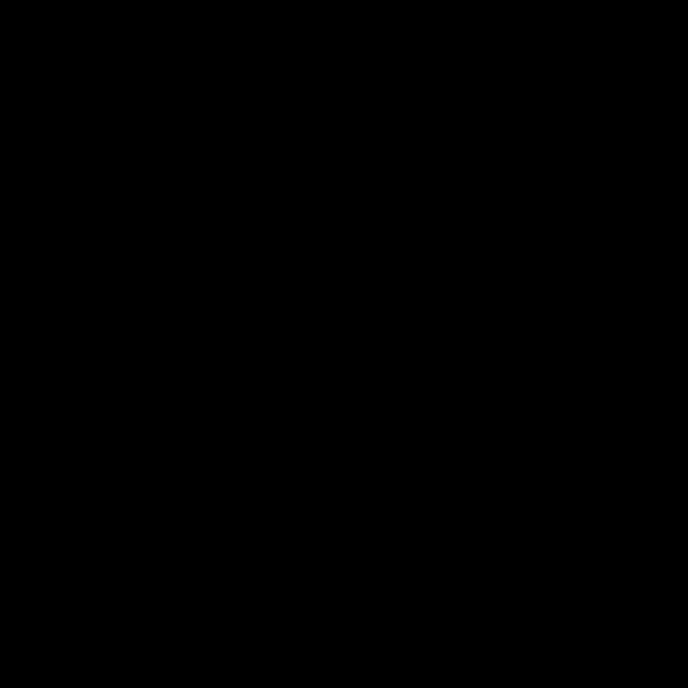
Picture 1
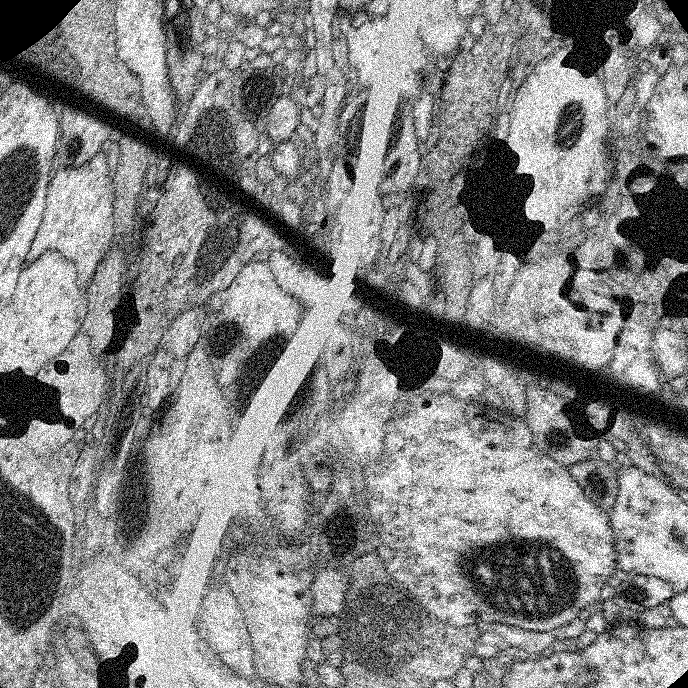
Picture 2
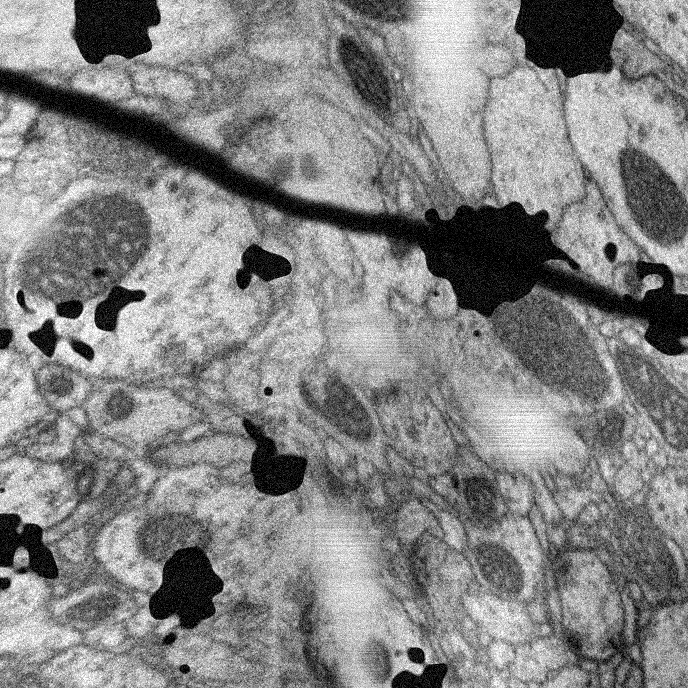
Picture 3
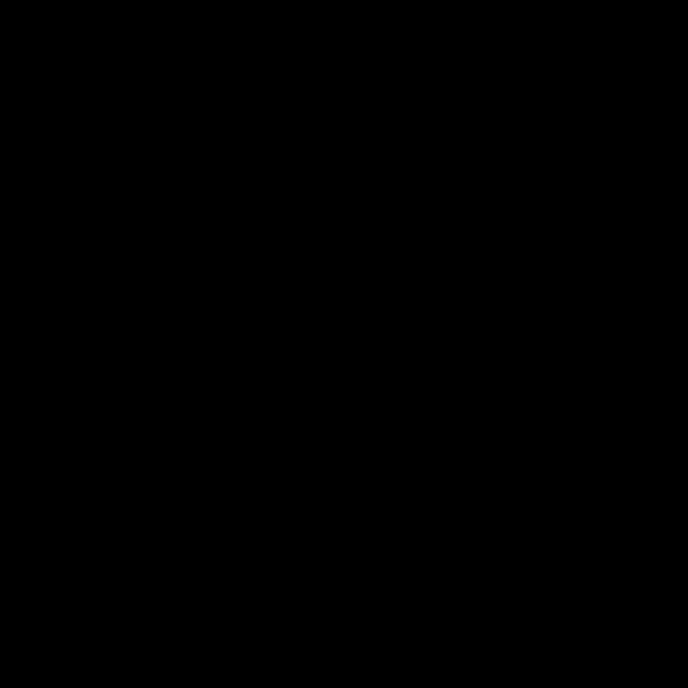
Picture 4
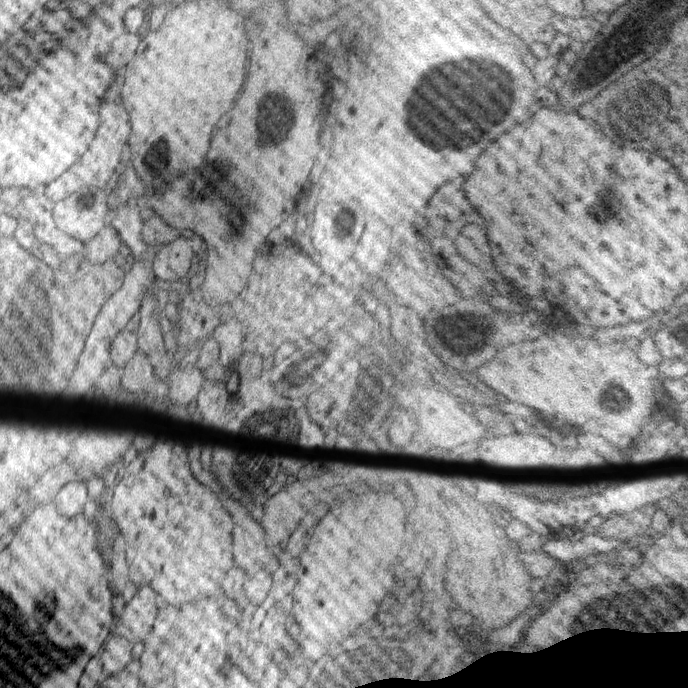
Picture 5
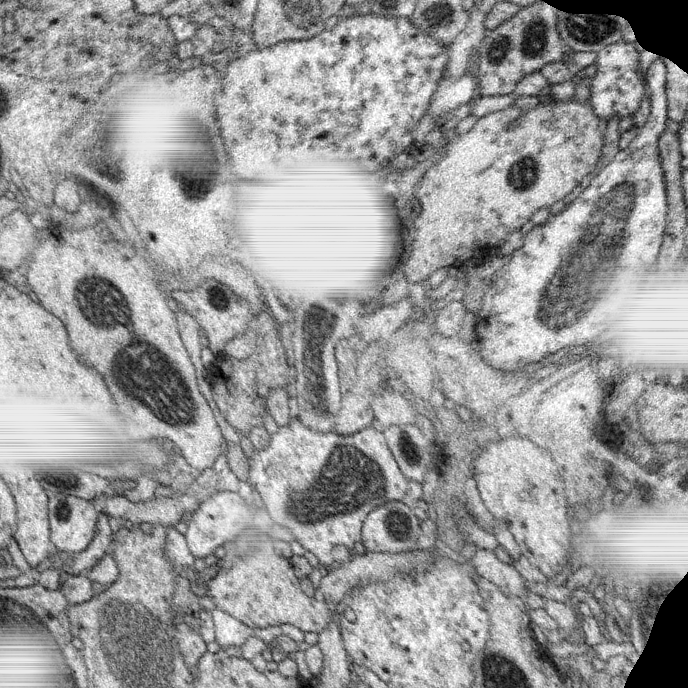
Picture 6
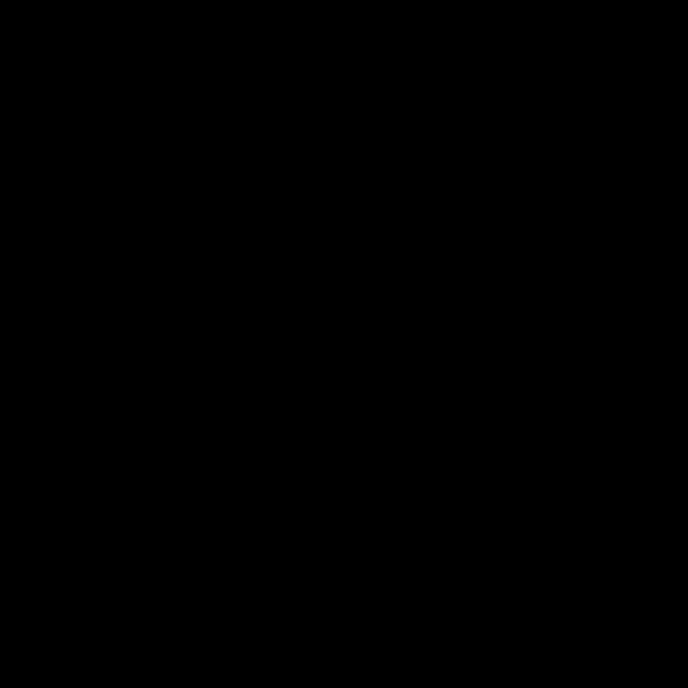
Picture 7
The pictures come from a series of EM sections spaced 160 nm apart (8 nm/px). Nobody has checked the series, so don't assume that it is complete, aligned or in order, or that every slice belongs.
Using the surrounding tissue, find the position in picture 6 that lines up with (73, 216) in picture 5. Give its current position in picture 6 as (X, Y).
(67, 541)

